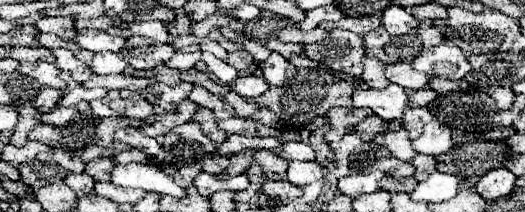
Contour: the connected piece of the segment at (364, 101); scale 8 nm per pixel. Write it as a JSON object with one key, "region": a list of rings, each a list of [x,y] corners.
{"region":[[[389,83],[383,89],[355,89],[351,95],[353,107],[369,107],[383,121],[399,121],[407,109],[407,93],[403,87]]]}

